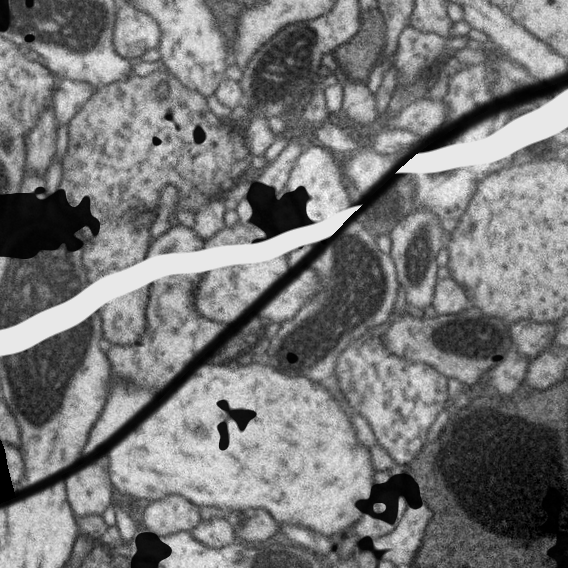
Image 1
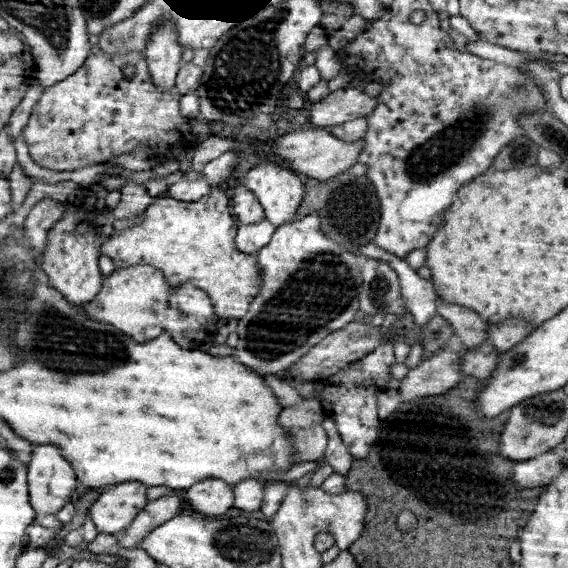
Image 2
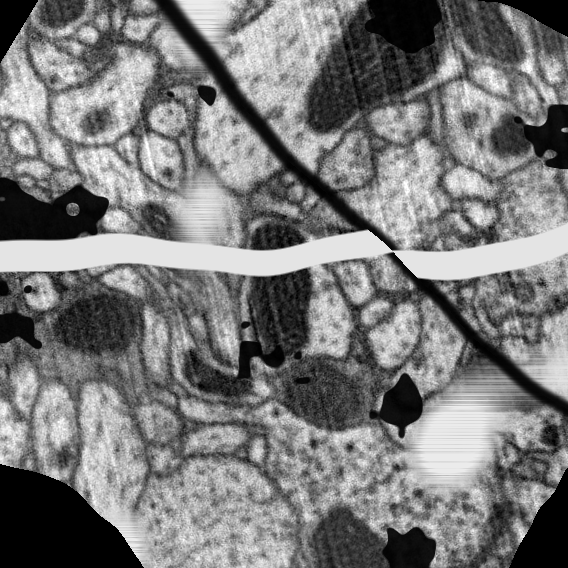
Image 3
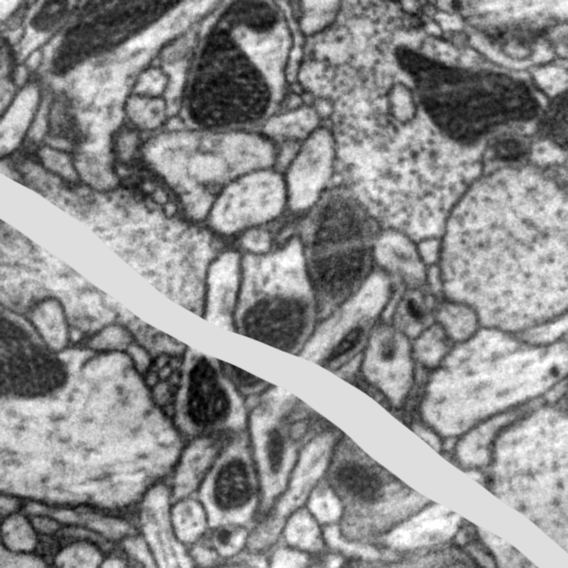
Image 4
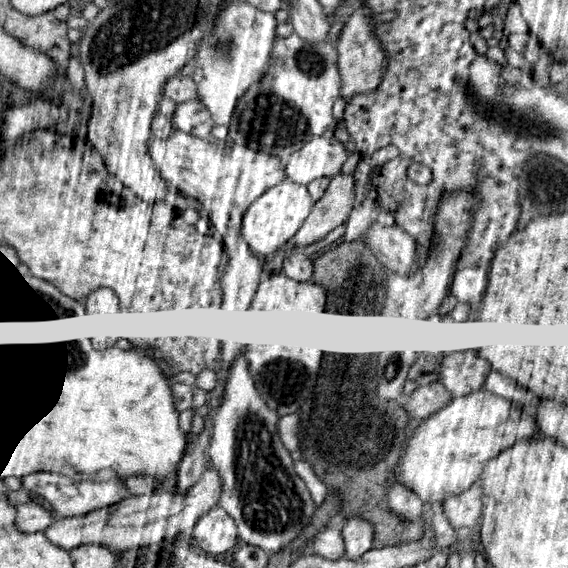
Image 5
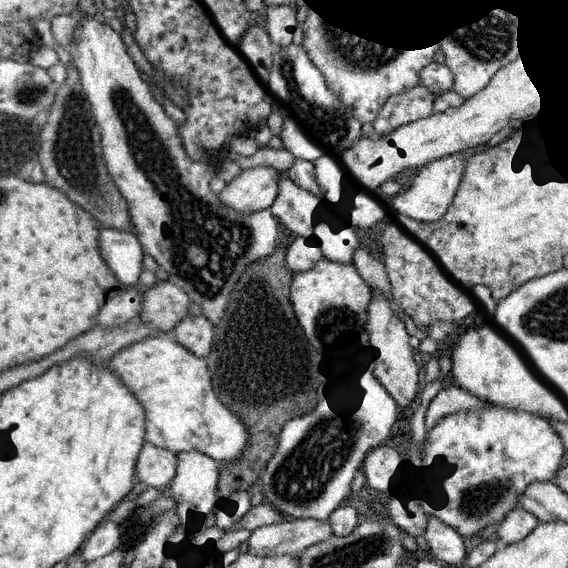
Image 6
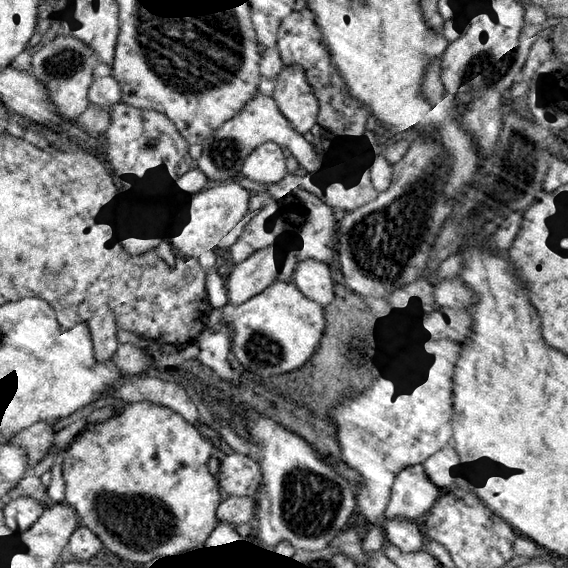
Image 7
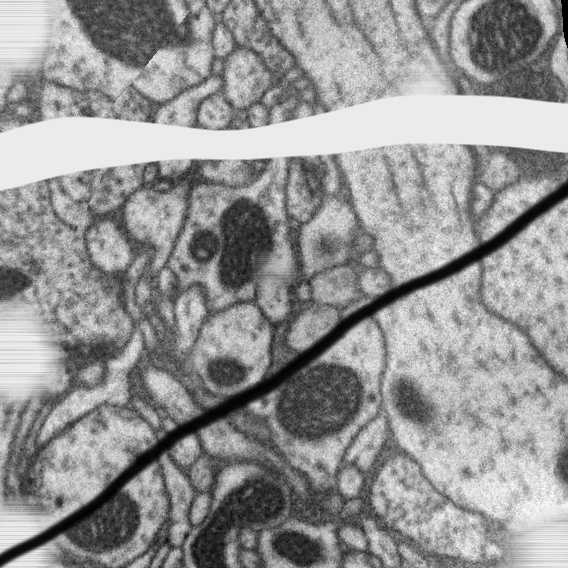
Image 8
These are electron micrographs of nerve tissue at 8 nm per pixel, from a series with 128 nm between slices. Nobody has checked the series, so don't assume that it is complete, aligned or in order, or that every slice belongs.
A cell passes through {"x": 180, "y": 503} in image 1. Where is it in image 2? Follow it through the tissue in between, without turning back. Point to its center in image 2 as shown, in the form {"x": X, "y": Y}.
{"x": 114, "y": 511}

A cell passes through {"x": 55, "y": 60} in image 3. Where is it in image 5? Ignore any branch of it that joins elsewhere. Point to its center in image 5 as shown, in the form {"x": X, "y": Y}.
{"x": 228, "y": 178}

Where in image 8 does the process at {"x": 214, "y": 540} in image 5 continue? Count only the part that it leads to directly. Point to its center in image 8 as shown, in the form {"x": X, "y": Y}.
{"x": 185, "y": 446}

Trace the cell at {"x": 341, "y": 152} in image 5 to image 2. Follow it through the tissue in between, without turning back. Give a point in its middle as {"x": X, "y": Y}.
{"x": 349, "y": 103}

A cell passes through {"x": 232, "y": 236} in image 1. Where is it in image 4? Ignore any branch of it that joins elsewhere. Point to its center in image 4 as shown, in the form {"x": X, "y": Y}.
{"x": 127, "y": 246}

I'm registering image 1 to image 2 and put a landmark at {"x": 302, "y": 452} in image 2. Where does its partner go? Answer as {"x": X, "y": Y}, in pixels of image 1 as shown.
{"x": 339, "y": 473}

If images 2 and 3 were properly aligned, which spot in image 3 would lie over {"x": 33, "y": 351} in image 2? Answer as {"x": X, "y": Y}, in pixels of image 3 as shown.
{"x": 357, "y": 52}

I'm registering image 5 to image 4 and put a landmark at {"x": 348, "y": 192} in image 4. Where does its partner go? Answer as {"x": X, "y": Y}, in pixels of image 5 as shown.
{"x": 383, "y": 215}

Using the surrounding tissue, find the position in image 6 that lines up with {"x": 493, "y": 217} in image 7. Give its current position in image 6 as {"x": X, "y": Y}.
{"x": 110, "y": 218}

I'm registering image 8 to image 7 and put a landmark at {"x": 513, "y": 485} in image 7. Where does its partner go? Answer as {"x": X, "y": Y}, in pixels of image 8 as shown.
{"x": 464, "y": 462}

